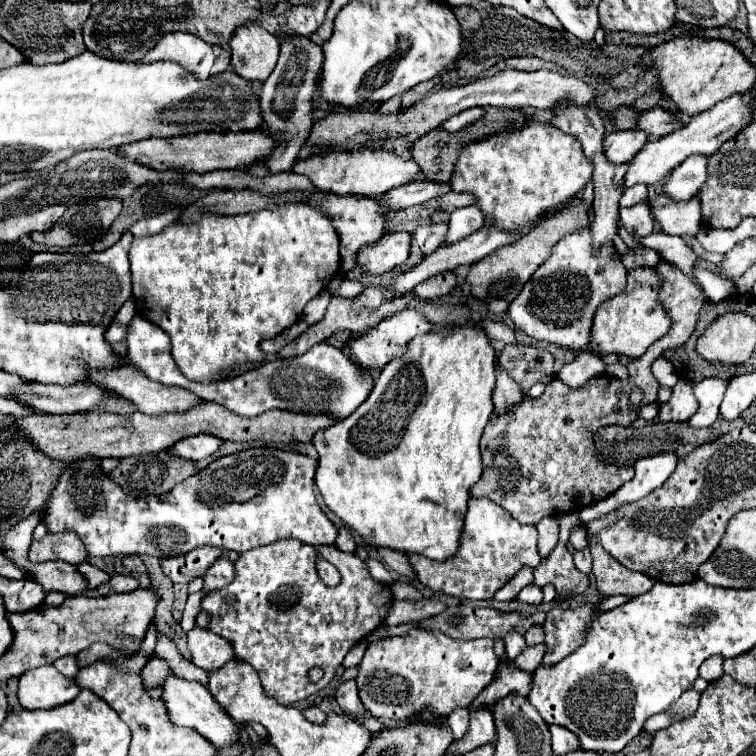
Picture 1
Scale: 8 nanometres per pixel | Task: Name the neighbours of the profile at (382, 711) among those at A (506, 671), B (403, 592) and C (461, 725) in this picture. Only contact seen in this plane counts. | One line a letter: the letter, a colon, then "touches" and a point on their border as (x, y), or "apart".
A: touches (487, 685)
B: apart
C: touches (454, 710)

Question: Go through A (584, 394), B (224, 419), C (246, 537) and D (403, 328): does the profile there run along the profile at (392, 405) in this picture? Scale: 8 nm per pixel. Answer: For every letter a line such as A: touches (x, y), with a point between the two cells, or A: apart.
A: touches (480, 454)
B: touches (322, 428)
C: touches (315, 472)
D: touches (404, 350)

